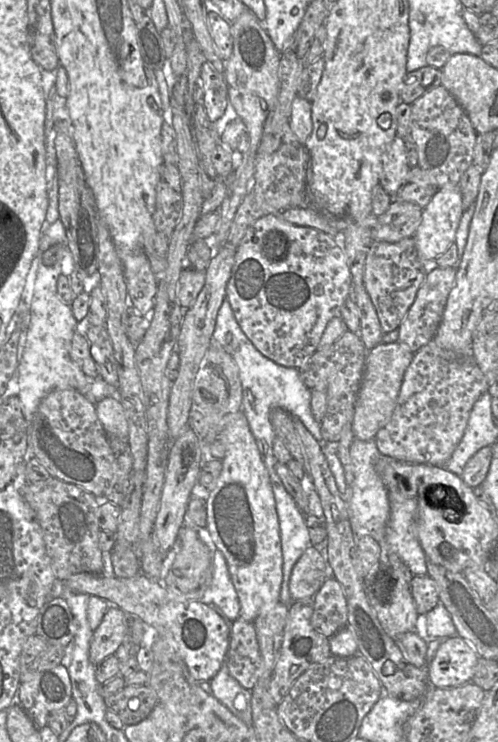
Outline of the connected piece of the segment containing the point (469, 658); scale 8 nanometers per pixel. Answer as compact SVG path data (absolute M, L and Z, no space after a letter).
M462 637L444 639L433 660L424 667L429 686L449 688L472 681L478 658L472 645Z

